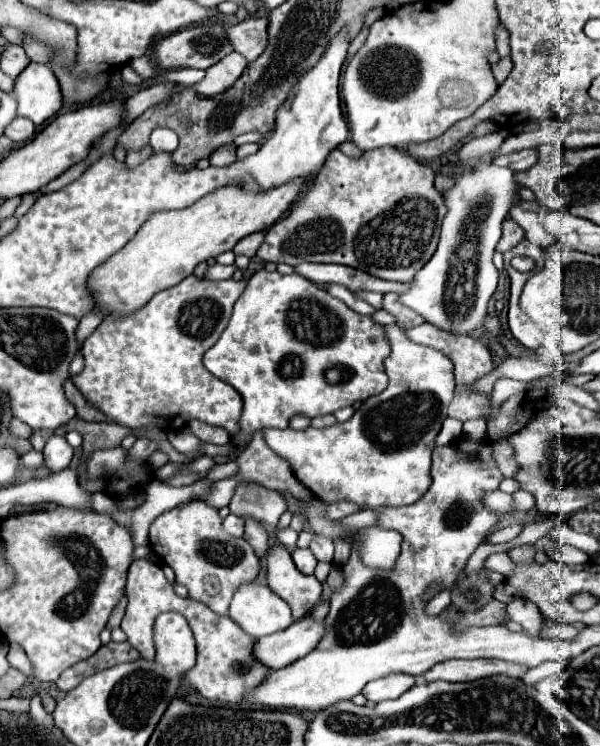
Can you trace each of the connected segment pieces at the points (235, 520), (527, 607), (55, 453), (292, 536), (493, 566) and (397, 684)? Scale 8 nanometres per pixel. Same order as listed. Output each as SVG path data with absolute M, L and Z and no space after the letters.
M230 513L230 515L222 521L222 527L224 527L226 533L230 533L232 537L242 537L242 533L244 533L244 519Z
M520 597L508 603L508 619L520 623L522 629L532 635L540 635L544 629L544 615L540 613L540 609Z
M54 435L48 439L46 447L44 447L44 467L50 473L60 473L62 469L66 469L70 465L74 457L74 449L68 445L68 441L60 435Z
M288 527L288 529L280 529L276 535L278 535L278 541L280 541L280 543L282 543L286 549L290 549L290 551L292 551L292 549L296 547L298 533L296 533L296 531L292 531L290 527Z
M495 553L485 560L484 567L499 572L504 577L509 577L514 569L514 563L507 553Z
M390 673L390 677L382 677L376 681L370 681L362 695L372 701L372 703L380 703L392 697L400 697L402 693L406 693L406 689L416 685L416 677L410 677L406 673Z

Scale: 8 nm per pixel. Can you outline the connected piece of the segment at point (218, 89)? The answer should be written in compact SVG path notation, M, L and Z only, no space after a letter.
M230 53L216 65L212 65L206 71L206 77L200 83L192 85L192 89L202 97L214 97L214 95L230 89L238 81L238 77L246 69L246 65L248 65L248 61L240 53Z

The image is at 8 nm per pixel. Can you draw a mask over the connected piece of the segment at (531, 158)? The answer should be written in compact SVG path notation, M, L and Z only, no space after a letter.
M524 149L524 151L510 153L510 155L494 159L496 165L502 165L502 167L508 167L508 169L514 169L514 171L526 171L526 169L530 169L530 165L534 165L534 161L536 161L534 149Z

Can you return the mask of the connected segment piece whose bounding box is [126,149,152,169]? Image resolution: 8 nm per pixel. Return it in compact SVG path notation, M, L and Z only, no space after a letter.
M144 149L144 151L134 151L134 153L128 153L128 159L126 159L126 167L128 169L134 169L138 163L146 161L146 157L152 155L152 149Z

